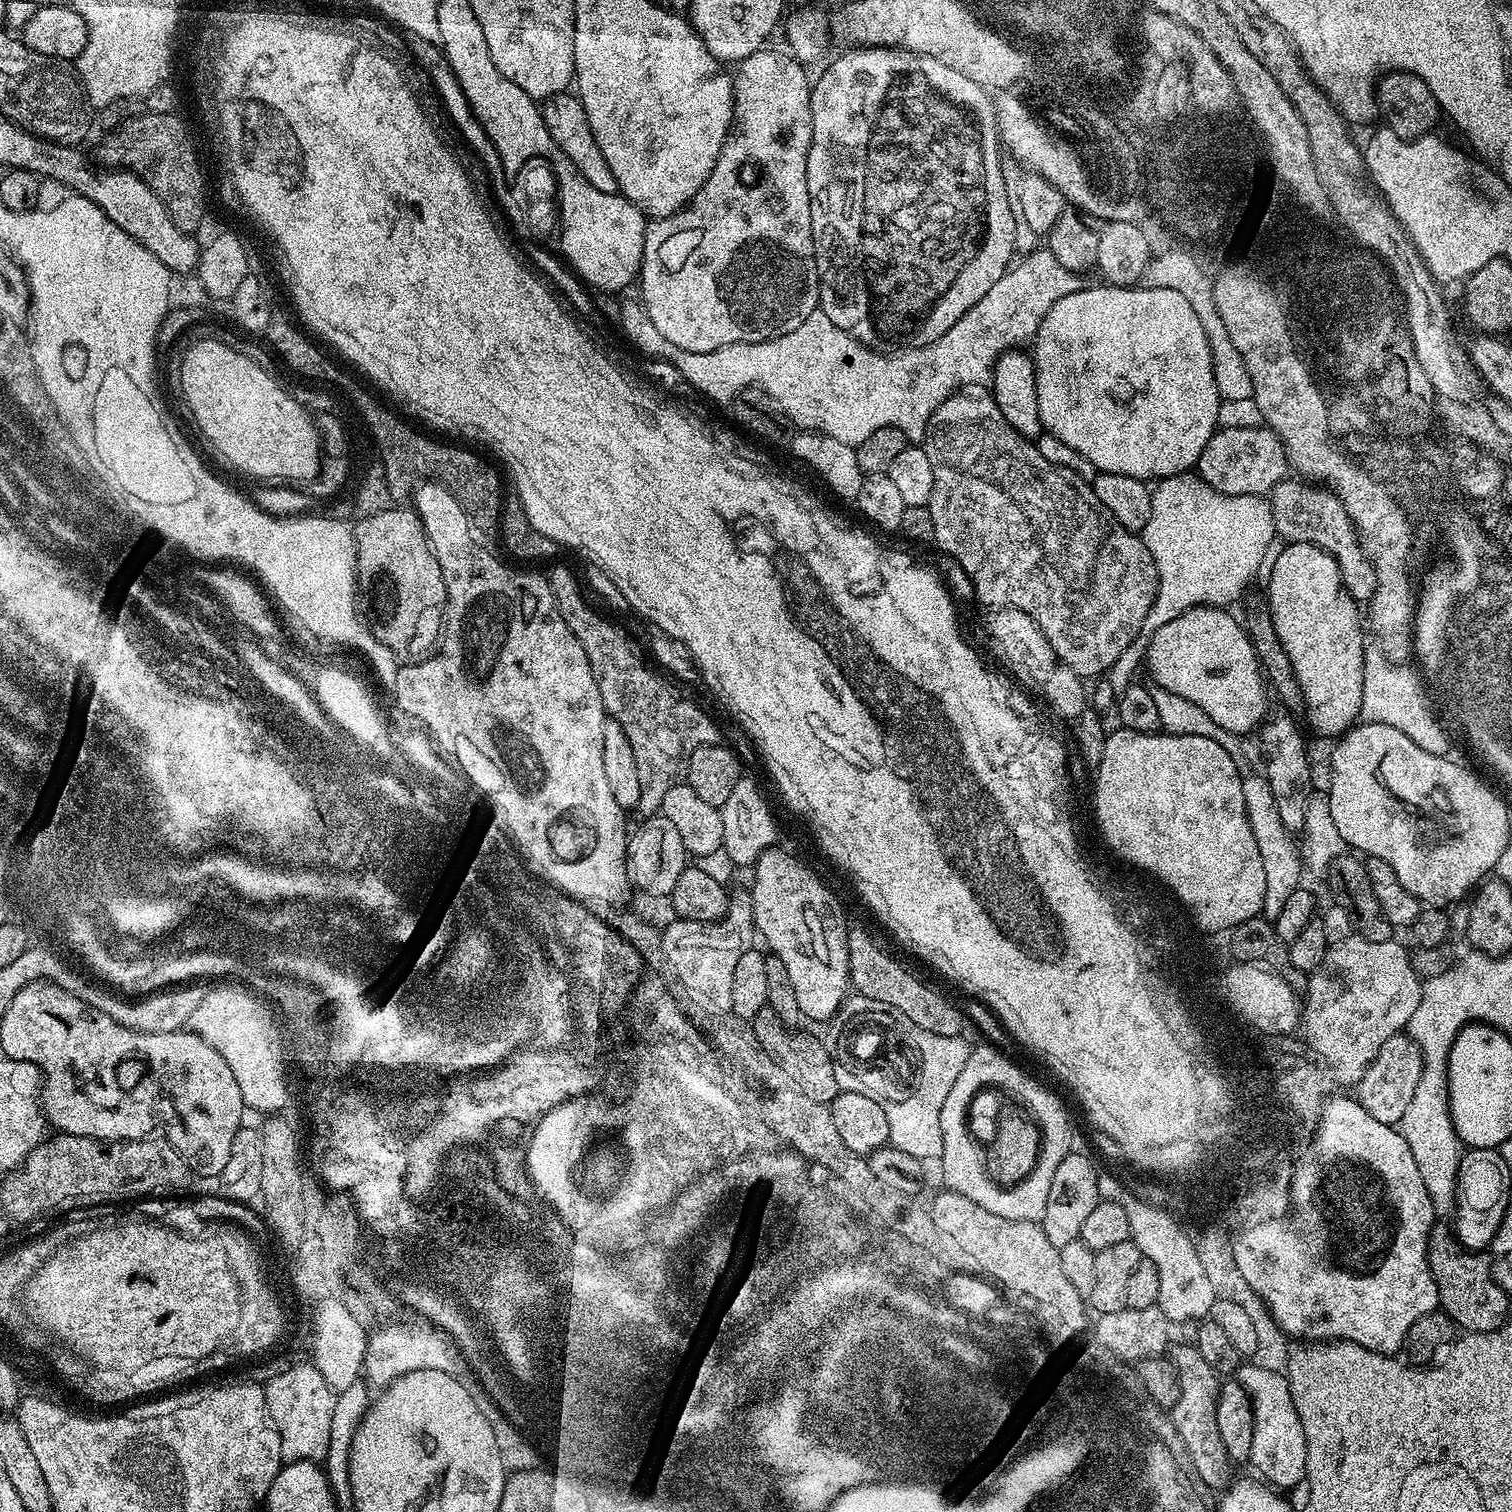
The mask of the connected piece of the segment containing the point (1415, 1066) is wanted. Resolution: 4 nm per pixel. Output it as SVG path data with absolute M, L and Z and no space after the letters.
M1401 1034L1394 1038L1386 1038L1382 1050L1378 1050L1378 1058L1370 1062L1366 1074L1354 1085L1354 1099L1370 1114L1370 1118L1378 1118L1378 1122L1399 1125L1406 1110L1410 1110L1410 1102L1414 1098L1414 1089L1418 1086L1418 1078L1422 1078L1422 1054L1420 1047L1412 1041L1412 1037Z

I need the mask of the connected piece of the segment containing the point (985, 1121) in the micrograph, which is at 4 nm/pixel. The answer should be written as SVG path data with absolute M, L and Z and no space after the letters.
M984 1080L980 1086L972 1088L968 1103L968 1129L970 1138L976 1140L981 1154L982 1181L1000 1186L1000 1192L1016 1192L1024 1180L1032 1180L1032 1172L1040 1168L1040 1156L1044 1156L1044 1120L1040 1120L1040 1110L1033 1107L1024 1096L1022 1090L997 1086L993 1080Z

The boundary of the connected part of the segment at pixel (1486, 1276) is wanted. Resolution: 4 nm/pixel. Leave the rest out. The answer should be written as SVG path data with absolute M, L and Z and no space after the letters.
M1433 1223L1428 1236L1428 1268L1440 1295L1439 1307L1465 1333L1493 1332L1510 1319L1510 1298L1494 1278L1493 1261L1484 1255L1483 1251L1462 1247L1449 1225Z

